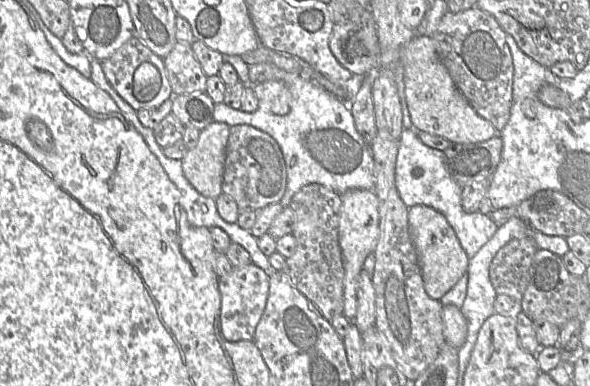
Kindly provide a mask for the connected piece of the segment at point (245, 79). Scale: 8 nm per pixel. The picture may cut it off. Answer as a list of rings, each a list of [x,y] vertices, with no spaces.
[[[223,55],[223,58],[236,69],[239,81],[245,87],[251,87],[249,81],[261,83],[257,81],[257,77],[263,72],[265,80],[281,81],[291,93],[290,110],[286,115],[276,115],[260,107],[254,112],[244,112],[231,108],[224,102],[215,103],[213,111],[213,120],[216,122],[226,123],[230,127],[251,125],[266,132],[278,143],[287,171],[286,190],[279,201],[282,207],[288,207],[294,194],[311,183],[323,185],[339,195],[352,189],[374,191],[373,156],[370,147],[357,131],[350,107],[344,100],[272,63],[248,65],[239,55]]]

